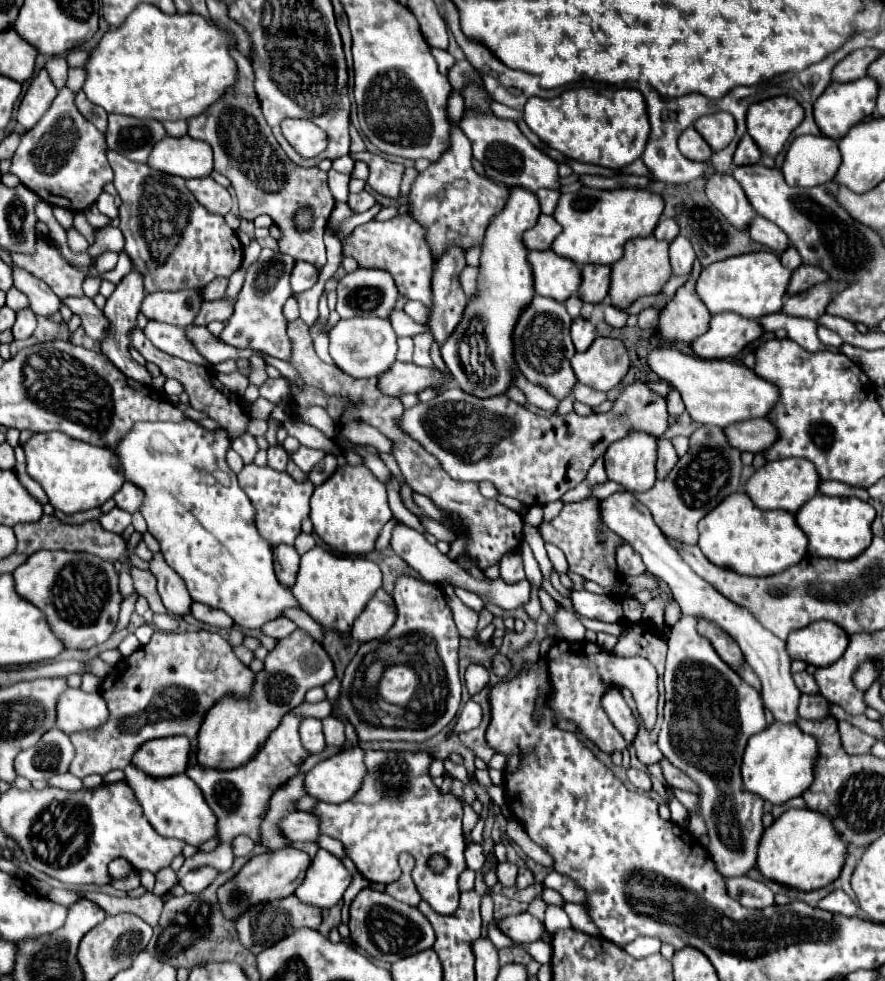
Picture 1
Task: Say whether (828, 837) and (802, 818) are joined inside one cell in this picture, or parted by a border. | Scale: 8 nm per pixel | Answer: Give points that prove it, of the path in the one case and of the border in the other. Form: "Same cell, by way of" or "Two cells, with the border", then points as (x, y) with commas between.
Same cell, by way of (822, 824)

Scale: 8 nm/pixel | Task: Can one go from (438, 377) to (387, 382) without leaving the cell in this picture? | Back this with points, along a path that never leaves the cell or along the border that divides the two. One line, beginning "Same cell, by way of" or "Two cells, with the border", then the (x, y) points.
Same cell, by way of (412, 379)

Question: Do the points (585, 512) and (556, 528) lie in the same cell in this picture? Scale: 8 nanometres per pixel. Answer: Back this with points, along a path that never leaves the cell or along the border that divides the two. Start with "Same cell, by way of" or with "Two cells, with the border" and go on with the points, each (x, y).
Same cell, by way of (573, 527)

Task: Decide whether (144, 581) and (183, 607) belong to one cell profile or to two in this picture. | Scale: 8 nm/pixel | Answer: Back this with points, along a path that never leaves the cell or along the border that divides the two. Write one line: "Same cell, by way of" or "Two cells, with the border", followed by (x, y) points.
Two cells, with the border (150, 570), (151, 573), (156, 577), (157, 591), (159, 592), (161, 601), (163, 602), (163, 605), (165, 606), (165, 609), (167, 609), (168, 612)

